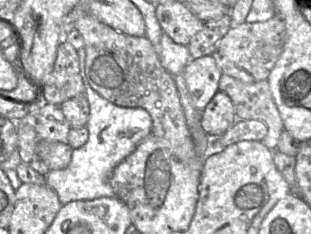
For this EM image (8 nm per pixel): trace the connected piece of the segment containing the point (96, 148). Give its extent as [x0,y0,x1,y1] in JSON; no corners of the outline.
[46,48,152,205]

